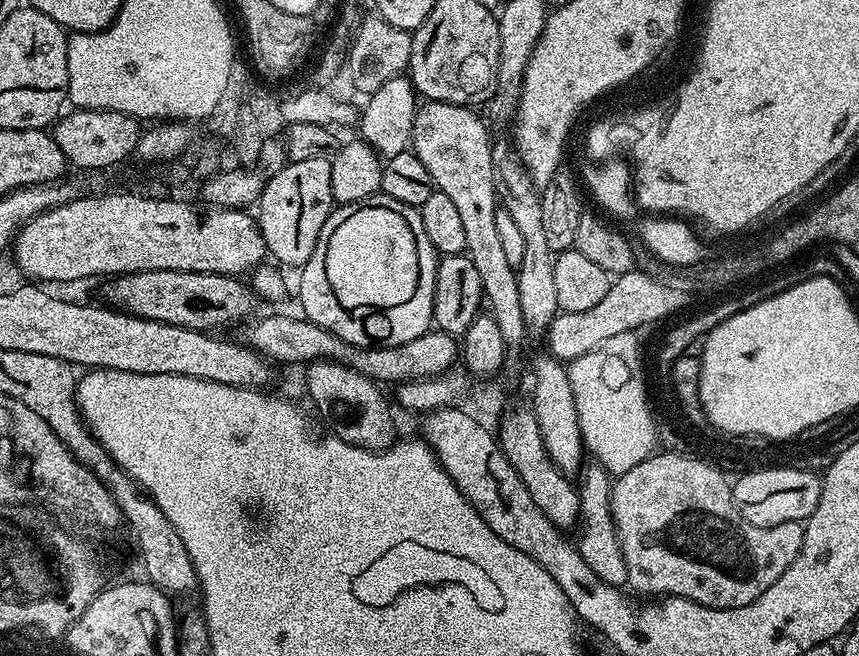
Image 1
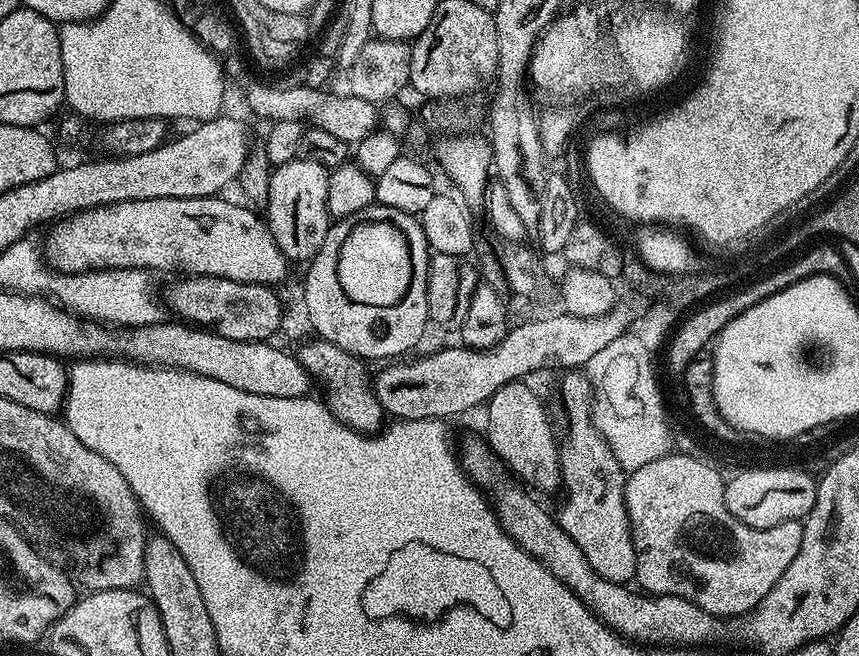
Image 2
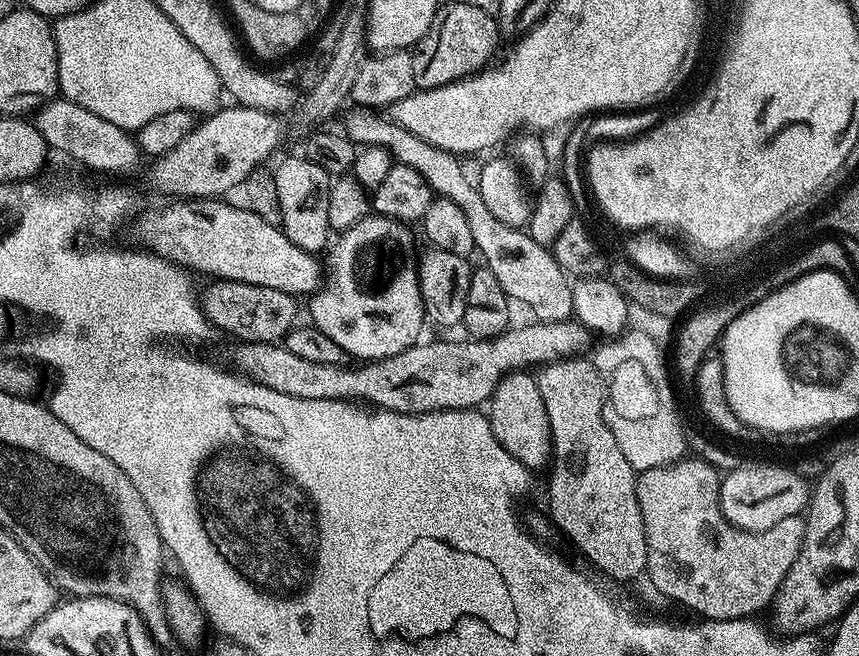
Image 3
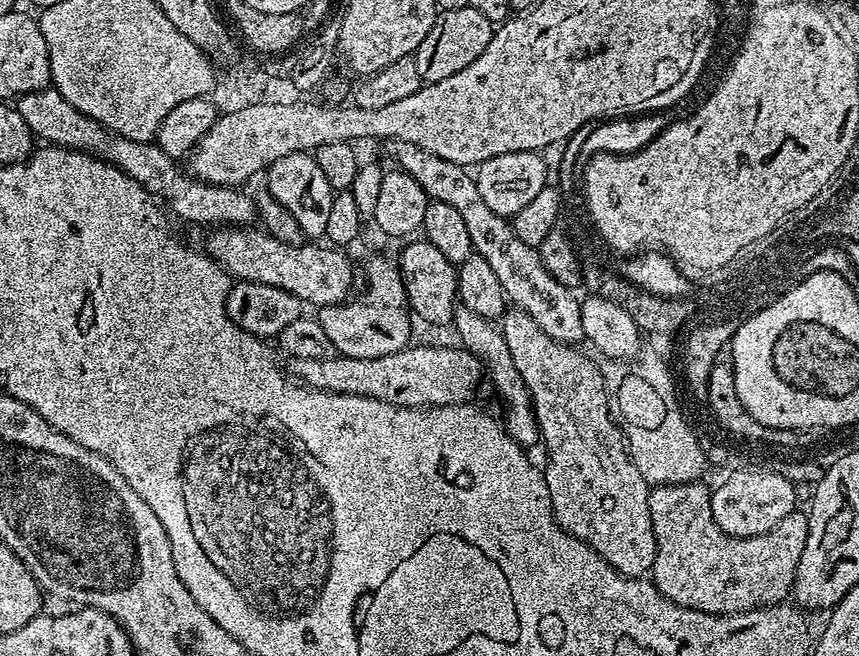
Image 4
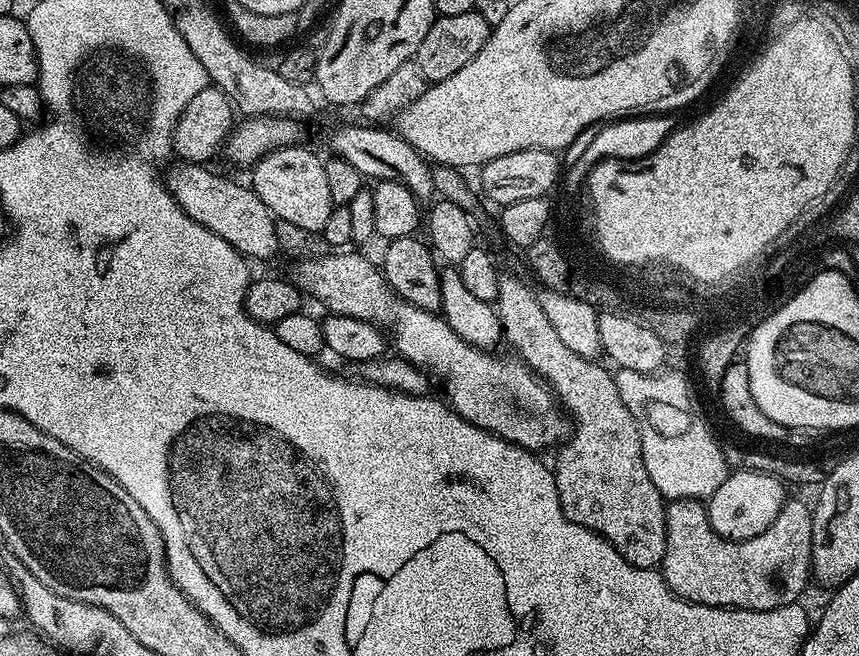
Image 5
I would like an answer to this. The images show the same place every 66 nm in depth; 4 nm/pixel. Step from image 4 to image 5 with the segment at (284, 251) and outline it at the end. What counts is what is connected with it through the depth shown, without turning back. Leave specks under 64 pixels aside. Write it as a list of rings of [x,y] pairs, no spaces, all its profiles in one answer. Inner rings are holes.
[[[332,250],[328,256],[299,261],[295,265],[296,287],[305,297],[313,296],[322,307],[328,308],[324,310],[331,315],[358,318],[387,330],[391,347],[392,344],[396,347],[395,355],[433,377],[436,375],[444,383],[452,411],[474,426],[533,454],[543,453],[543,448],[555,449],[568,439],[569,417],[552,389],[523,360],[512,354],[492,356],[496,354],[462,342],[443,316],[405,302],[388,285],[377,265],[375,268],[366,257],[352,251],[356,250]]]

